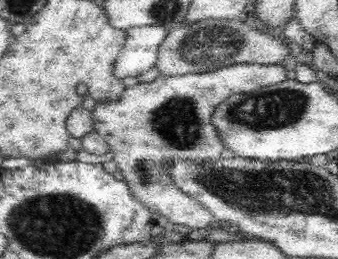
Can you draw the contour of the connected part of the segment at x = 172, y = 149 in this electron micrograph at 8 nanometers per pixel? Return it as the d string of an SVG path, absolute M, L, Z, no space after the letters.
M237 63L212 71L175 77L161 74L153 82L127 88L116 101L97 101L92 111L93 128L108 144L112 161L124 176L131 196L150 212L165 216L169 224L199 231L214 225L214 216L199 201L171 184L173 179L164 170L165 164L175 158L196 162L235 158L211 124L217 106L233 94L249 93L288 80L287 70L279 64Z

